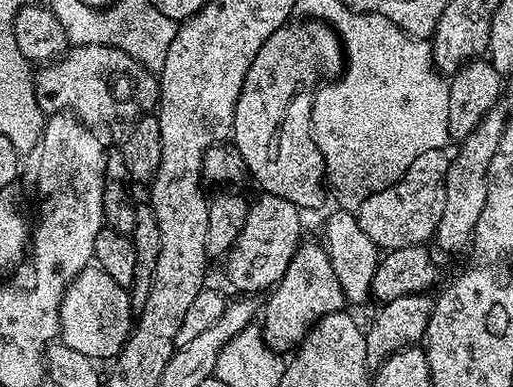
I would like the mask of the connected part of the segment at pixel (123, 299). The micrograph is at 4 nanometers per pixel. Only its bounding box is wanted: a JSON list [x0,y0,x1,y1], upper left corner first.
[59,266,135,360]

